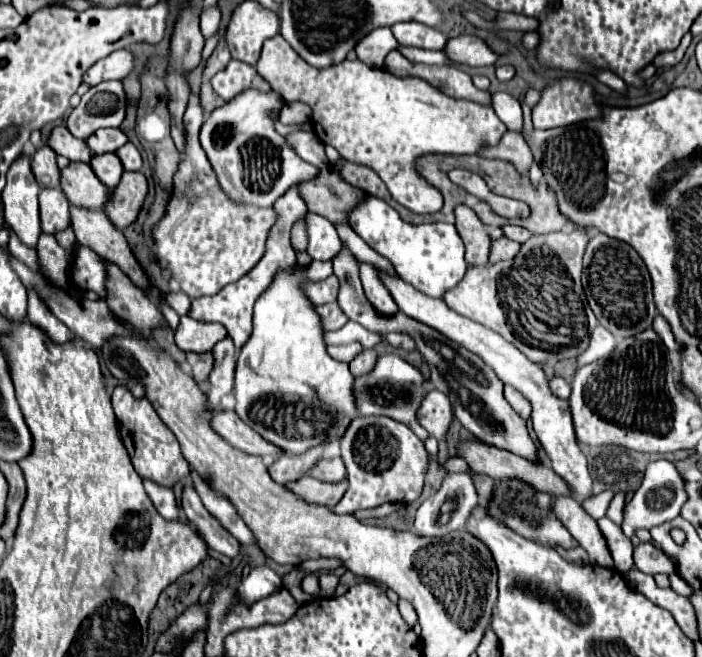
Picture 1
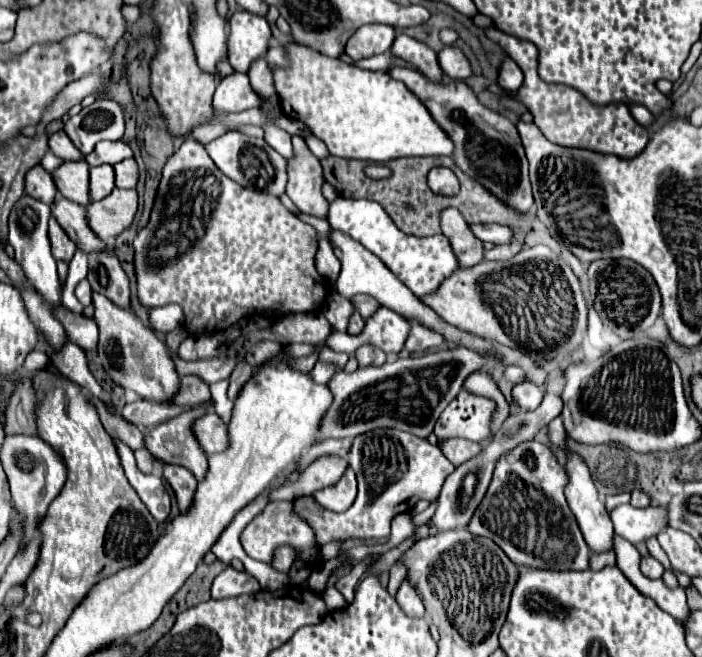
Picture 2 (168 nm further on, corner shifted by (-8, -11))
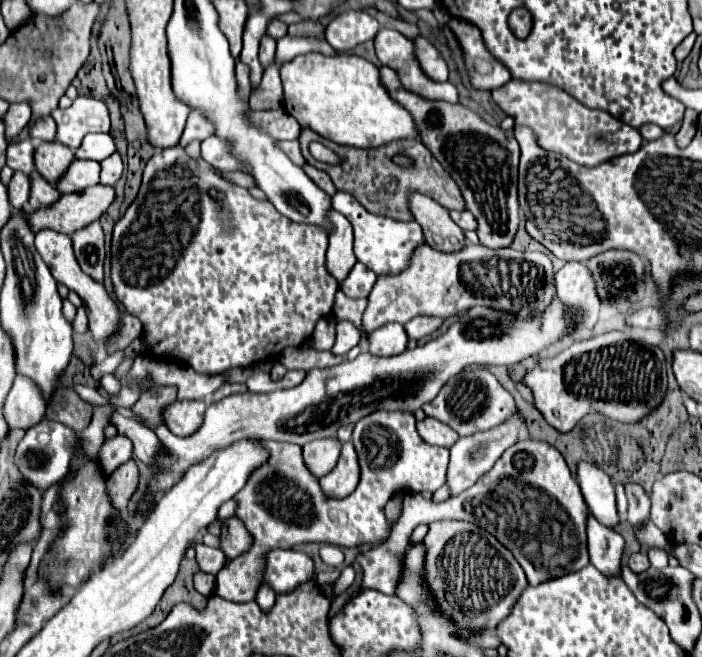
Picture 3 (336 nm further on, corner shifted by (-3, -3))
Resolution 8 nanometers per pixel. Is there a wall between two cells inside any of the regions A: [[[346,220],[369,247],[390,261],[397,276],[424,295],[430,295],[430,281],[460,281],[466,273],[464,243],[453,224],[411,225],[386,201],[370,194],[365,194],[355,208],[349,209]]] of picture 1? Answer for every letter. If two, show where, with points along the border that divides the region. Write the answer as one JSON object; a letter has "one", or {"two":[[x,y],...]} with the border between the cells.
{"A":"one"}

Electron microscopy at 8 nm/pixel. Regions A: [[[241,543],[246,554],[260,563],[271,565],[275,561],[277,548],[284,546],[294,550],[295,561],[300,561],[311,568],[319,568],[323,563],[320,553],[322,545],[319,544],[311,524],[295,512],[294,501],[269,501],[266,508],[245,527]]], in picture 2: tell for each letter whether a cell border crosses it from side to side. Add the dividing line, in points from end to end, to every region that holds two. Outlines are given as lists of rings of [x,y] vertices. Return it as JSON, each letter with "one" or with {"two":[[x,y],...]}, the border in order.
{"A":"one"}

